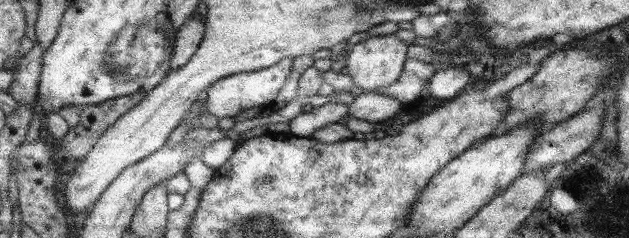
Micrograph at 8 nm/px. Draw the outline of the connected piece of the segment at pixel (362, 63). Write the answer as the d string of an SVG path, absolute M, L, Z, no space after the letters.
M375 35L357 43L347 57L347 73L354 85L368 92L390 87L403 73L407 58L407 47L404 41L399 41L397 35Z

